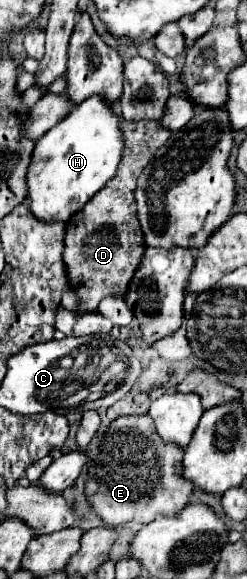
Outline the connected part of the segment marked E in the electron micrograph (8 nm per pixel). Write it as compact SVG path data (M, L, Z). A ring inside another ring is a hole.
M122 415L104 431L98 449L88 449L86 499L106 525L150 523L158 515L178 515L194 485L180 475L184 451L164 443L154 429L150 415Z

